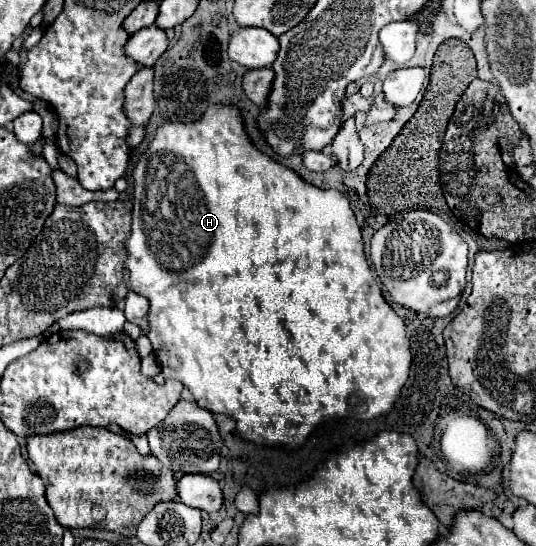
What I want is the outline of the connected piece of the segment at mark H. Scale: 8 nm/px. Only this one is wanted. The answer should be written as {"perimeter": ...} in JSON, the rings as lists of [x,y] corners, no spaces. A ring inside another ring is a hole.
{"perimeter":[[[209,106],[201,120],[193,124],[165,124],[157,130],[155,140],[133,168],[135,180],[135,204],[133,226],[127,240],[129,258],[125,268],[129,270],[131,290],[149,298],[149,340],[155,348],[155,356],[161,364],[165,378],[175,378],[189,388],[195,402],[209,412],[227,414],[237,422],[239,438],[257,446],[281,446],[289,452],[305,446],[309,434],[331,418],[355,418],[375,420],[393,410],[399,400],[411,370],[411,344],[405,334],[403,320],[385,302],[381,288],[377,286],[373,272],[369,270],[361,228],[353,216],[349,200],[337,190],[321,190],[307,184],[293,170],[273,162],[261,154],[247,138],[243,120],[233,106]]]}

